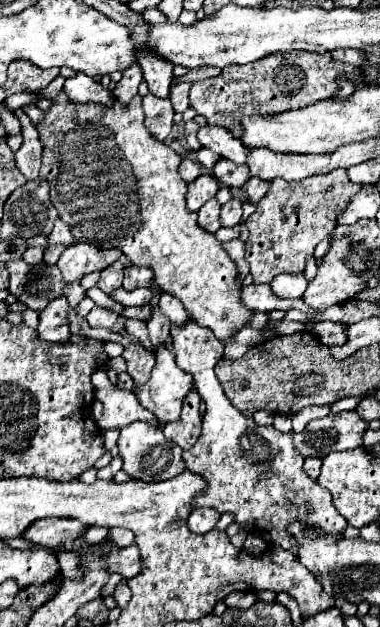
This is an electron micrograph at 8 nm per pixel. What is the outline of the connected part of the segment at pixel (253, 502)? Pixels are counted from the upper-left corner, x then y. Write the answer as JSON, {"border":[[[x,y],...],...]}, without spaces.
{"border":[[[189,320],[187,326],[173,326],[171,338],[179,368],[193,376],[195,388],[199,388],[199,394],[207,404],[203,430],[195,446],[183,450],[187,470],[201,474],[209,484],[207,492],[195,496],[193,506],[209,506],[217,512],[229,512],[235,516],[235,524],[239,526],[251,522],[251,530],[259,530],[257,534],[269,546],[281,546],[293,554],[297,554],[297,540],[289,532],[289,526],[295,522],[307,526],[307,536],[315,538],[323,532],[335,540],[341,538],[347,528],[347,520],[331,504],[329,490],[321,488],[315,480],[303,474],[303,456],[299,456],[299,452],[291,446],[291,434],[283,434],[275,430],[275,426],[257,426],[253,418],[239,414],[239,410],[225,398],[213,372],[213,366],[223,356],[223,340],[193,320]]]}

